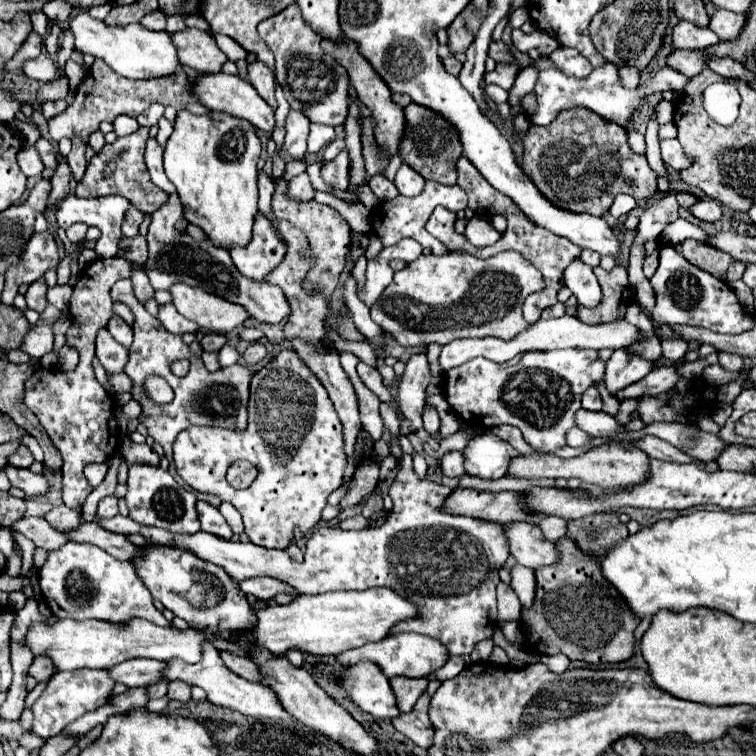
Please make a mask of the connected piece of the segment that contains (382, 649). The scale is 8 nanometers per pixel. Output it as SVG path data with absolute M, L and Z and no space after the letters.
M392 633L386 639L382 639L380 643L368 643L368 647L360 647L356 651L346 651L342 655L336 657L338 663L358 663L358 661L376 661L384 675L388 677L428 677L434 671L438 671L448 659L448 649L434 637L428 635L420 635L420 633Z

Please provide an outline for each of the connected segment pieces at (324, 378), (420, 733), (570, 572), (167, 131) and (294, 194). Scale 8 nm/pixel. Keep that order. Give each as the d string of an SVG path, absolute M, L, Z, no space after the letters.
M294 339L292 345L294 345L296 353L298 353L302 359L308 359L306 365L308 365L310 371L318 377L318 381L326 387L326 391L328 391L328 395L330 395L330 399L332 399L332 403L334 403L334 409L336 409L336 413L338 413L338 417L340 417L340 421L342 421L342 429L344 429L344 453L346 453L346 459L348 459L346 471L344 471L344 483L342 483L342 485L346 485L346 483L352 481L354 471L356 471L354 443L356 443L356 437L358 437L358 433L360 433L360 429L362 429L354 387L352 387L352 383L350 383L348 375L344 373L342 365L340 365L340 361L338 361L338 355L312 355L312 347L314 347L314 345L312 345L312 343L304 343L304 341L300 341L300 339Z
M436 679L430 681L428 689L420 695L414 709L410 713L404 713L404 715L392 719L396 731L400 731L404 737L408 737L412 743L416 743L422 749L428 749L432 745L434 731L432 731L432 723L430 723L426 711L428 711L428 703L438 687L440 687L440 681L436 681Z
M568 537L560 539L556 545L558 545L562 559L554 565L540 567L536 571L538 591L536 591L534 605L532 605L532 609L522 611L522 629L524 629L524 635L530 635L530 631L532 631L534 653L540 653L540 655L564 653L570 661L584 661L590 665L618 663L618 661L630 659L634 655L634 641L636 641L634 629L640 623L640 617L636 617L630 611L626 599L602 575L600 557L580 551L580 547Z
M162 117L160 123L158 123L158 135L156 135L156 141L160 143L160 147L166 145L166 141L168 141L170 135L172 135L172 123L166 117Z
M302 173L302 175L298 175L298 177L294 177L294 179L290 181L288 193L290 193L290 197L296 199L296 201L310 201L310 199L314 199L316 189L310 185L308 173Z

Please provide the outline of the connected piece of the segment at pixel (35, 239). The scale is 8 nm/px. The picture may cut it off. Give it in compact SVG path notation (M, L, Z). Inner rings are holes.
M48 231L32 233L24 251L20 253L18 263L10 265L6 271L6 285L4 285L2 301L10 305L20 285L34 283L48 269L56 269L56 267L58 267L58 245L56 245L54 235Z

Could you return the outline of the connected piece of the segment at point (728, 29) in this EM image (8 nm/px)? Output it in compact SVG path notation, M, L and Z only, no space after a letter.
M716 11L712 17L710 17L710 27L712 31L716 31L716 35L720 35L720 39L736 39L742 31L746 23L746 17L744 15L736 15L736 13L730 13L730 11Z

